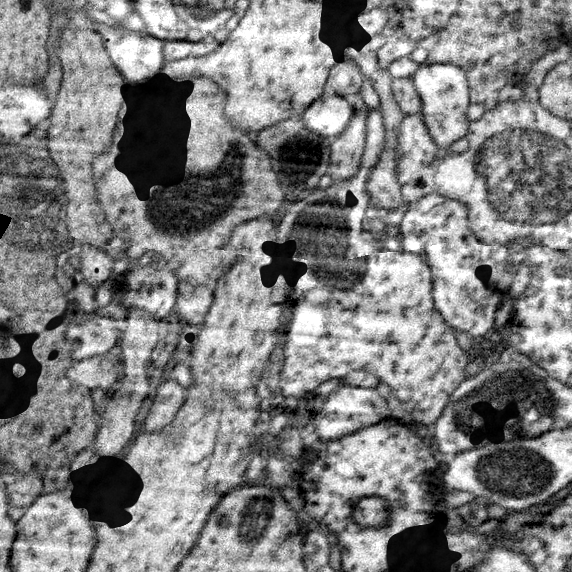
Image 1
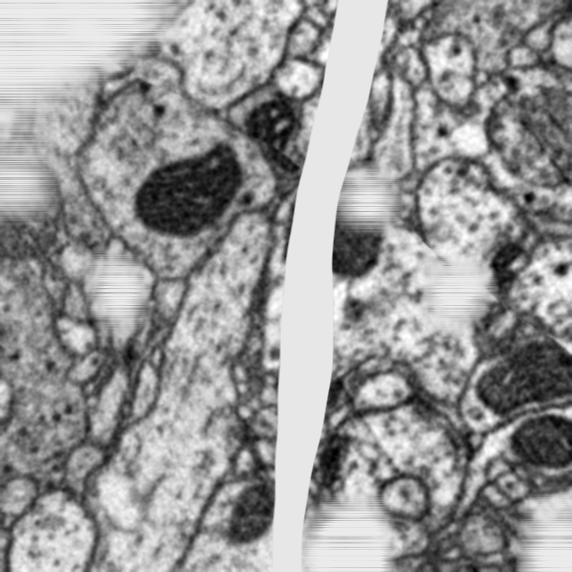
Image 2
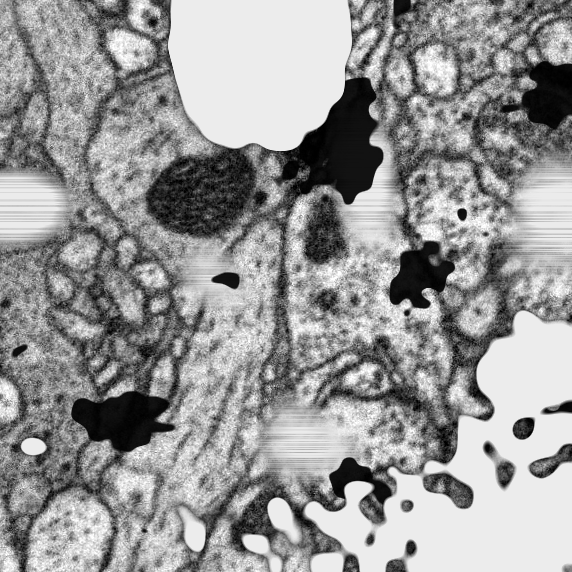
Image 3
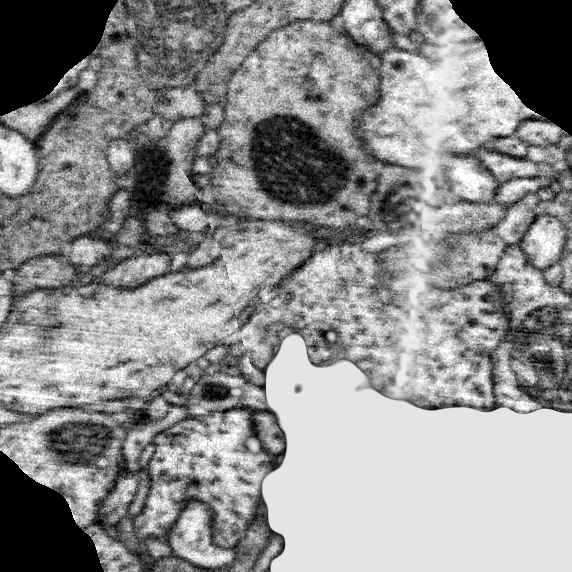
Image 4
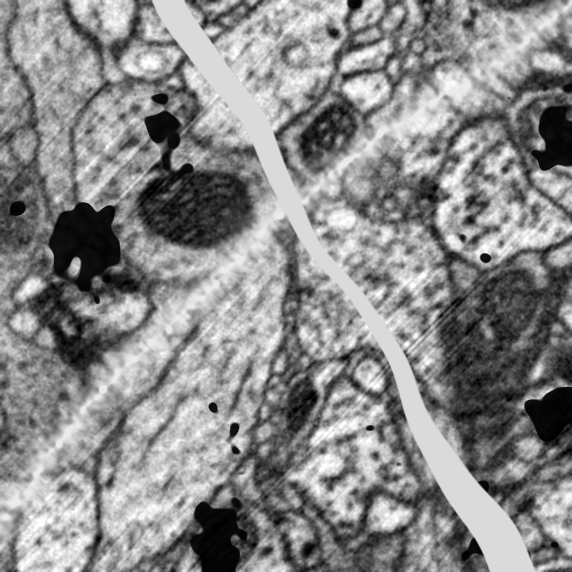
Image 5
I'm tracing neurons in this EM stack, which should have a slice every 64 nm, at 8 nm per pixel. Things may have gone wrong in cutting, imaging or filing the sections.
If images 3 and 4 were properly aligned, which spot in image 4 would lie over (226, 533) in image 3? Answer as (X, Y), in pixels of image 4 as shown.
(60, 420)

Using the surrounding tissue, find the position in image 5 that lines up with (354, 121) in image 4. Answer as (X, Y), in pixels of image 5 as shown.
(201, 133)

